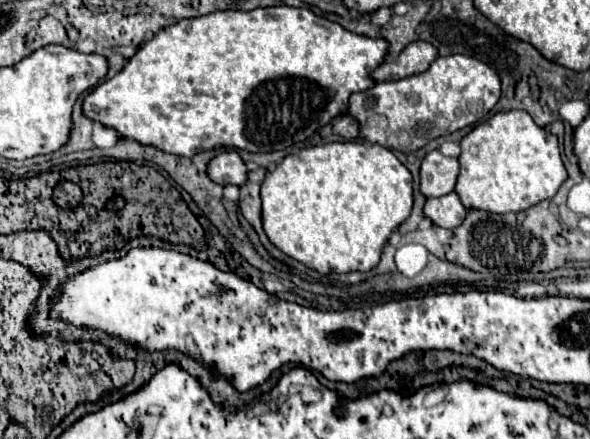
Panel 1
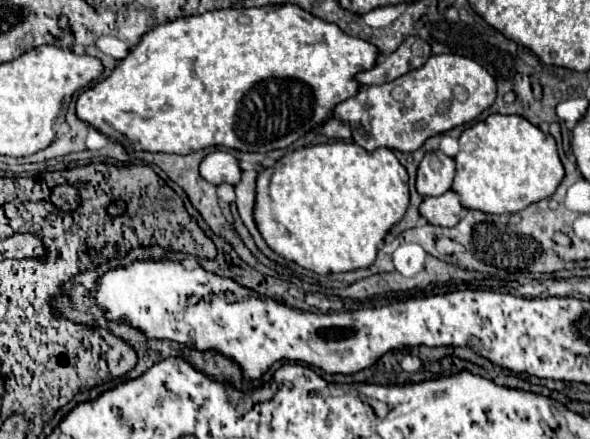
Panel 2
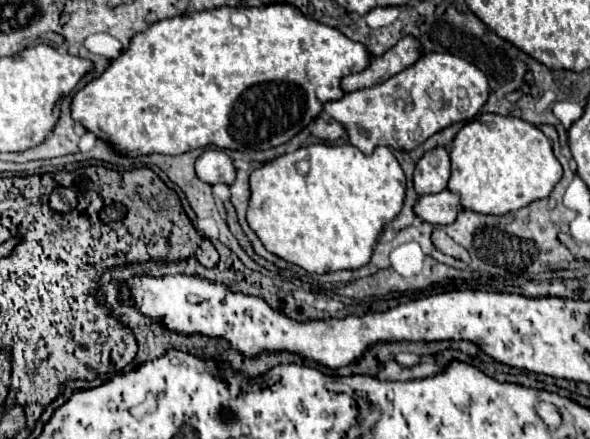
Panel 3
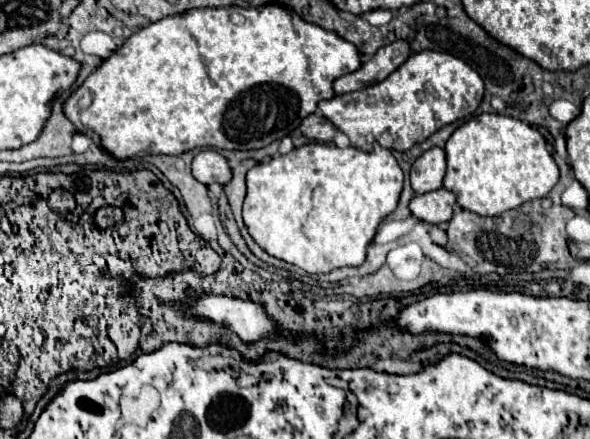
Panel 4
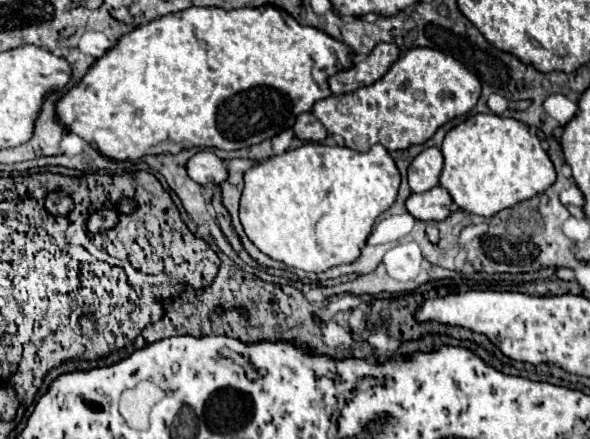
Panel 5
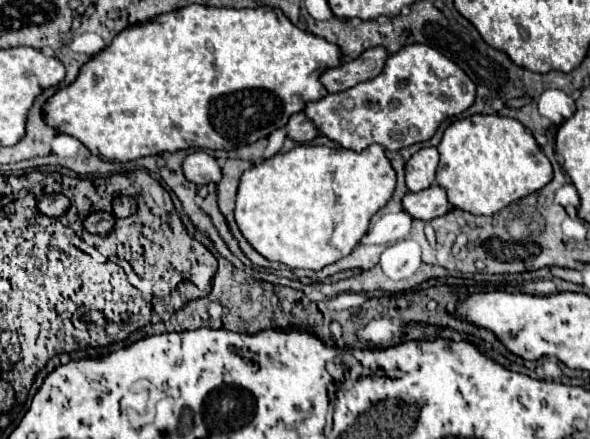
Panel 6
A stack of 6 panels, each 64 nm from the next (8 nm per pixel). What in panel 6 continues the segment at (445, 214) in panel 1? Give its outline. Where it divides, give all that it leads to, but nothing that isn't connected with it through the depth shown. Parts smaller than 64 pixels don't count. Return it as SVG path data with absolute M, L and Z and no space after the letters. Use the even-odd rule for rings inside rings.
M430 186L420 192L408 192L402 200L404 212L418 220L432 220L446 214L452 206L446 200L446 192L440 186Z

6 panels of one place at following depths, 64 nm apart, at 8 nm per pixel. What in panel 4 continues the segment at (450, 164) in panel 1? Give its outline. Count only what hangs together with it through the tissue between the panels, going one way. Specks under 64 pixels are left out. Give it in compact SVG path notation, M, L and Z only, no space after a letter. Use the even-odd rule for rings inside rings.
M442 148L426 150L410 170L410 184L416 194L432 192L442 188L442 178L446 174L446 154Z

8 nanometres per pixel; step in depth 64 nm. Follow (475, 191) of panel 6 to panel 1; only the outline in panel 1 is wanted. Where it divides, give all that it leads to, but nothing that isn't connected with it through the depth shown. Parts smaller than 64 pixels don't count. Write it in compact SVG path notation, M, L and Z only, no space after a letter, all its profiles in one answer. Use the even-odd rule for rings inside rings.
M510 110L510 112L494 114L486 122L474 126L460 140L460 146L462 146L462 152L458 156L460 174L456 180L456 194L460 196L466 208L496 212L496 214L522 212L542 200L550 200L558 192L560 184L568 178L566 168L560 158L558 138L554 134L548 134L544 128L536 126L530 114L524 110Z

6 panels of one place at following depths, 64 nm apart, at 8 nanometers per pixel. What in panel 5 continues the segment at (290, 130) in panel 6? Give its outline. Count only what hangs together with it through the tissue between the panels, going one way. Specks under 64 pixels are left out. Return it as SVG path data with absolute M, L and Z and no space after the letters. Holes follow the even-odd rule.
M310 112L300 114L296 118L296 124L292 126L292 132L294 132L296 138L306 140L306 142L322 142L328 136L326 128Z

